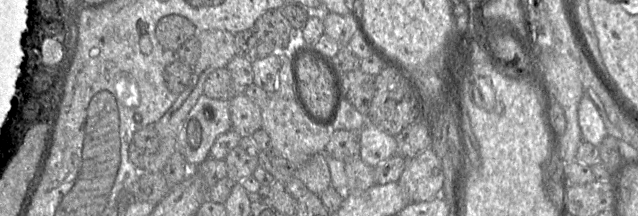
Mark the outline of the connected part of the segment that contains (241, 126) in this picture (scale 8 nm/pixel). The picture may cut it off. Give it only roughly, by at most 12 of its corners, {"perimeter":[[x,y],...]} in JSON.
{"perimeter":[[243,92],[230,100],[232,129],[241,137],[262,128],[262,109]]}

